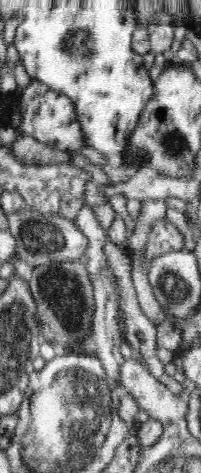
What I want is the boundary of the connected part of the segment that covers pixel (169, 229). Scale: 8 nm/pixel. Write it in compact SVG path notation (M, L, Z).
M166 217L153 223L150 235L147 237L147 245L143 249L143 256L147 258L147 263L159 257L163 253L170 251L180 251L184 249L184 237Z

